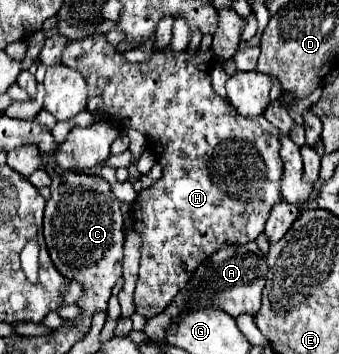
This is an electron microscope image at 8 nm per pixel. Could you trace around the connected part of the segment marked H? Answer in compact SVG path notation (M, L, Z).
M96 33L92 37L86 37L86 39L80 39L80 41L72 41L64 47L64 55L62 55L62 61L66 67L72 67L76 71L80 71L88 83L88 107L86 111L90 111L96 119L94 123L102 123L102 121L108 121L112 123L114 127L118 129L136 129L140 131L146 141L148 141L148 147L156 147L154 153L156 153L156 159L162 167L162 177L146 187L134 201L132 205L132 213L134 213L134 229L142 235L142 247L140 247L140 273L138 273L138 283L136 283L136 295L134 295L134 301L136 301L136 313L140 313L142 317L150 319L158 313L162 313L166 309L166 305L178 295L180 289L186 287L186 283L190 281L192 273L198 269L198 265L202 261L206 261L208 257L212 257L216 251L220 251L224 245L246 245L250 241L254 241L262 231L264 231L264 223L270 215L270 209L280 201L280 191L278 191L278 181L282 177L282 159L278 155L278 129L266 121L264 115L260 117L240 117L234 107L222 99L220 95L214 93L213 88L211 87L210 82L210 72L211 68L209 65L206 65L206 57L212 57L212 49L208 51L196 51L196 53L188 53L188 51L182 51L182 53L174 53L168 47L164 47L162 51L158 47L152 47L152 55L142 61L142 63L128 63L122 53L118 53L116 47L112 47L106 39L104 33Z

